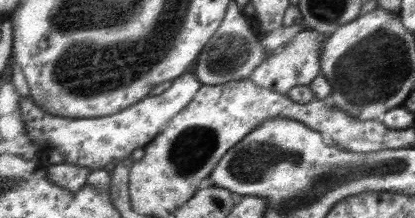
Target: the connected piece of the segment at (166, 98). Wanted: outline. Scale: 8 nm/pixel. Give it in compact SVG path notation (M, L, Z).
M184 73L164 91L154 96L148 96L117 112L92 118L70 118L50 115L44 108L40 108L30 97L20 97L22 116L25 119L25 129L29 137L39 146L42 154L52 150L63 154L63 162L80 165L91 169L111 167L129 157L137 148L148 144L183 108L193 101L201 83L195 74Z

